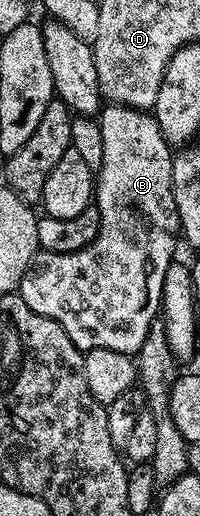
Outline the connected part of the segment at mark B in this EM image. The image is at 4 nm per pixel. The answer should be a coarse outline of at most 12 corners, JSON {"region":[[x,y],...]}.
{"region":[[106,104],[99,235],[19,295],[82,351],[136,355],[179,242],[174,150]]}

